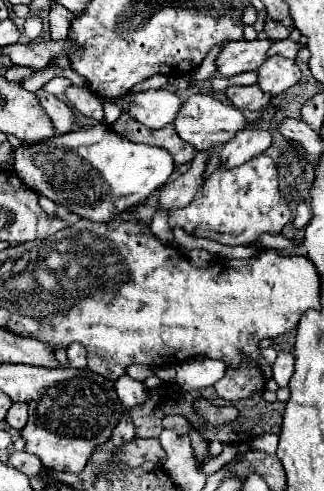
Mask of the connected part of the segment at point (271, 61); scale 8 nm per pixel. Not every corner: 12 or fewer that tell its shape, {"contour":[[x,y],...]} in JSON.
{"contour":[[270,56],[258,68],[258,86],[270,96],[300,80],[294,60]]}

